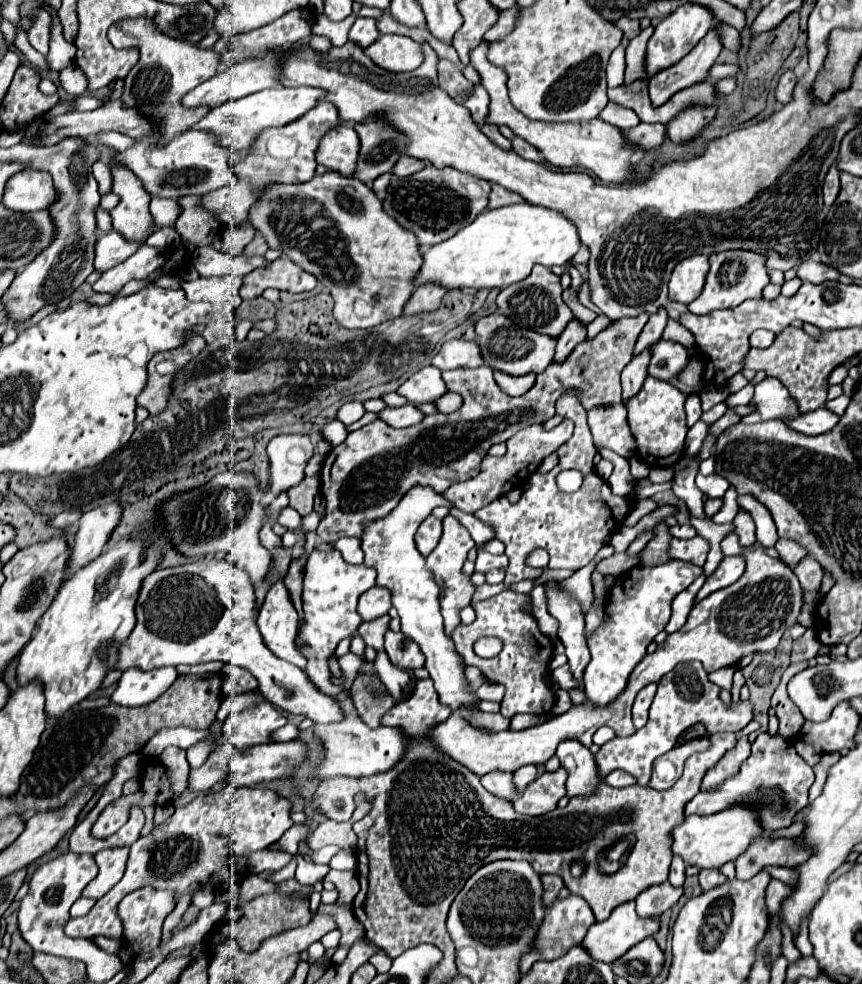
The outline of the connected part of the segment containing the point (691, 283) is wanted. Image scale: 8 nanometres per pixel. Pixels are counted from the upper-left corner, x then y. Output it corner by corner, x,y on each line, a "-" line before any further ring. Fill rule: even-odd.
691,256
681,260
669,280
669,300
689,304
693,302
705,284
705,276
709,270
707,256

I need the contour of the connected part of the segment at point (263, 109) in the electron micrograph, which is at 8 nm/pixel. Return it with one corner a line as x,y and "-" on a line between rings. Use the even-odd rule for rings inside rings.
273,86
255,94
249,94
245,98
239,100
231,100
225,102
217,108
213,108
201,122
197,122
193,128
195,130
209,130
215,132
217,136
221,136
221,144
229,146
229,148
249,148
253,144
253,138
257,138
257,134
265,128
271,126
285,126
297,118
301,118
301,114
307,114
313,106
317,106
317,102
325,96
325,90
317,90
317,88
289,88
289,86

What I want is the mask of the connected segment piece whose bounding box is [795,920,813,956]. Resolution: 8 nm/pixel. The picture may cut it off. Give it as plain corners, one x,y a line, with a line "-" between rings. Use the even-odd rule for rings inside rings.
808,920
803,921
801,934
795,938
795,946
797,946
797,950
801,952
801,956
813,956
813,946
811,946
808,936

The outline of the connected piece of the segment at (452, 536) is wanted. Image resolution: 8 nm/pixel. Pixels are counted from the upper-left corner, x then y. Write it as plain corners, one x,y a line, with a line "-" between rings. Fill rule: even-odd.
445,516
443,518
443,534
441,534
441,540
439,540
437,548
425,558
427,560
427,570
433,574
437,586
441,588
439,604
441,604
441,614
443,614
443,620
445,620
445,634
447,636
451,636
453,630
457,628
457,616
459,616
459,612
465,606
469,606
471,596
475,592
475,586
471,586
469,576
465,576
463,570
461,570
461,566
467,560
467,552
473,546
475,546
475,542
469,536
469,532
453,516

